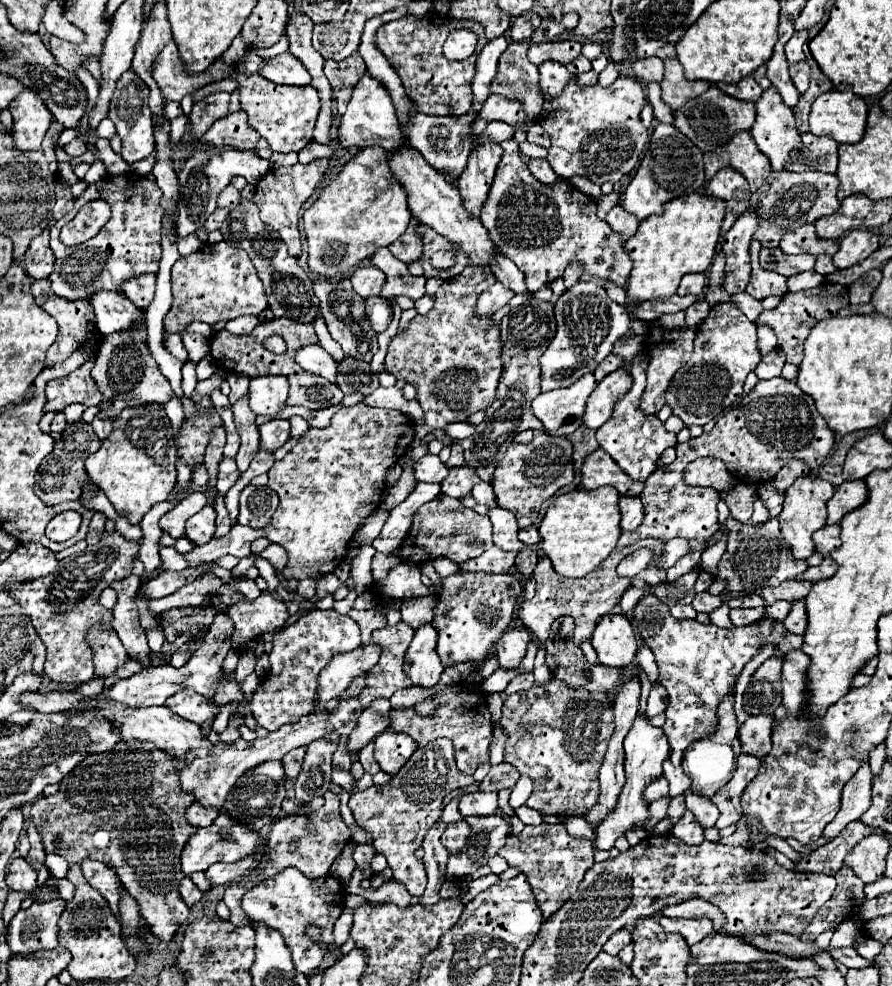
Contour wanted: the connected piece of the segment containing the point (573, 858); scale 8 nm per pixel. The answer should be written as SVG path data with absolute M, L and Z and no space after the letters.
M563 822L525 826L519 834L509 834L507 844L499 850L499 856L503 856L509 866L519 868L519 872L527 876L543 918L553 916L563 906L563 902L575 894L583 874L593 866L591 842L569 836Z

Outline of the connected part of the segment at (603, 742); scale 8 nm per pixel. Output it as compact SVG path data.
M553 676L543 686L533 684L525 692L511 694L503 704L499 724L507 732L505 762L535 782L535 790L527 800L529 808L543 814L583 818L595 806L599 768L613 734L613 712L607 694L575 690Z

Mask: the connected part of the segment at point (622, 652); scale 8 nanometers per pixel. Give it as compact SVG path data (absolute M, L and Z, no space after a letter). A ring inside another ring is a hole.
M607 614L595 626L591 644L603 666L625 668L637 654L637 636L625 614Z

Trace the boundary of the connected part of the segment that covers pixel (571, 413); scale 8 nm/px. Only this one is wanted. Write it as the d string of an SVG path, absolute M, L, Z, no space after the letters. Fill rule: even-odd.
M611 354L611 358L607 358L607 362L601 362L597 366L595 372L579 378L575 384L571 384L569 388L559 388L559 390L551 390L551 392L543 392L535 398L533 402L533 414L543 422L547 434L551 436L567 436L567 434L573 434L581 424L583 424L583 412L585 412L585 404L587 404L587 398L589 394L597 388L597 384L611 372L619 370L625 366L625 360L617 354Z

